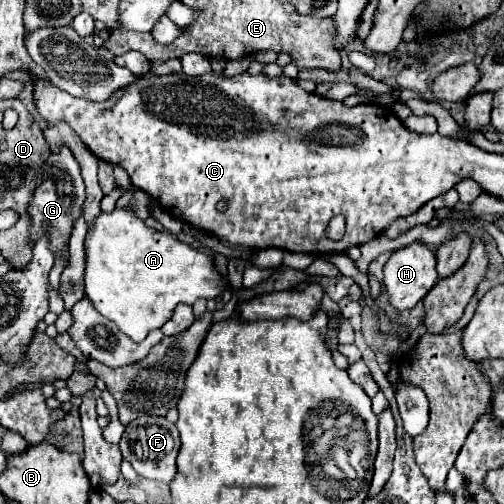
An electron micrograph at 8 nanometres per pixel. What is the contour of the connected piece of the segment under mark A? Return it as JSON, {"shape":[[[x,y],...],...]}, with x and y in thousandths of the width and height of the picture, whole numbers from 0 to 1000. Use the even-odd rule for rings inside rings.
{"shape":[[[230,413],[226,421],[198,425],[190,433],[187,452],[171,468],[171,504],[171,587],[202,627],[222,635],[266,679],[282,679],[298,655],[321,651],[325,639],[341,631],[353,603],[381,607],[393,591],[421,595],[437,587],[452,563],[429,536],[421,508],[361,480],[353,468],[290,452],[290,444],[270,433],[258,413]]]}

